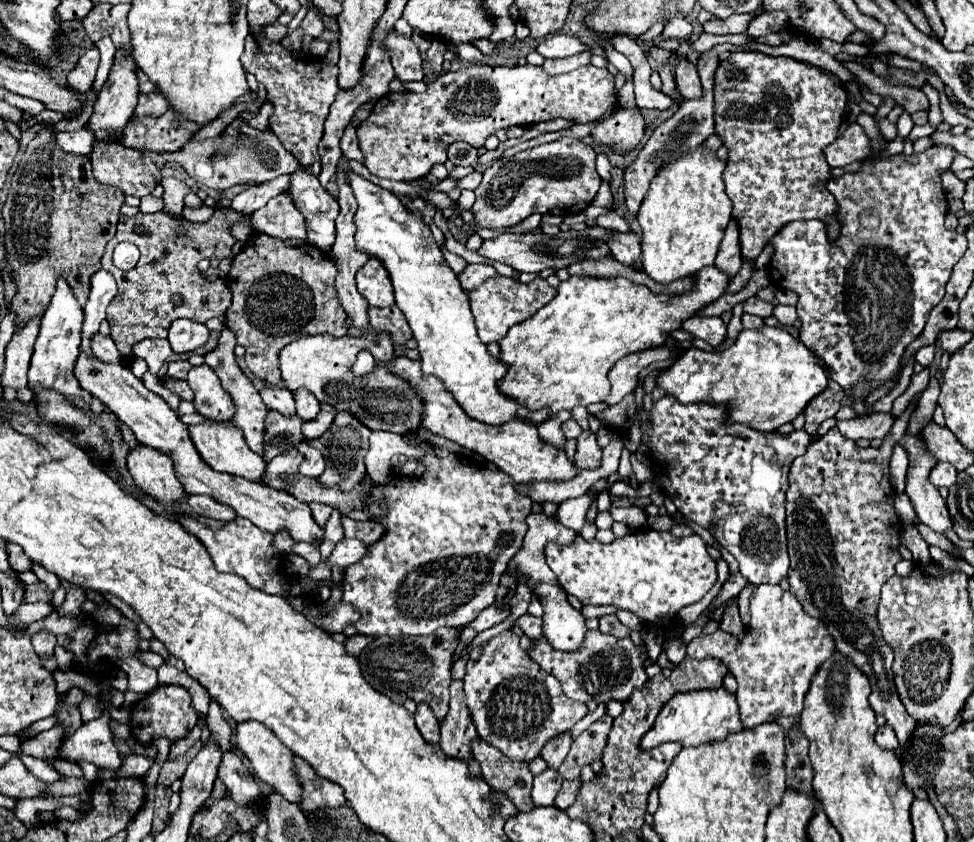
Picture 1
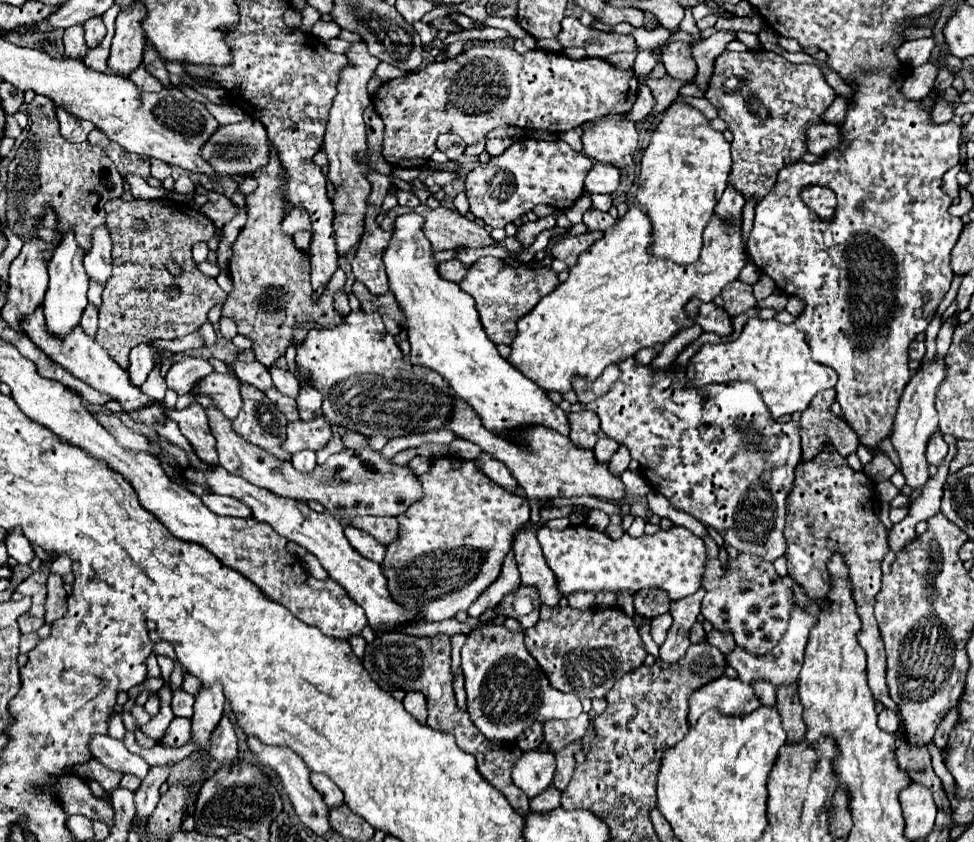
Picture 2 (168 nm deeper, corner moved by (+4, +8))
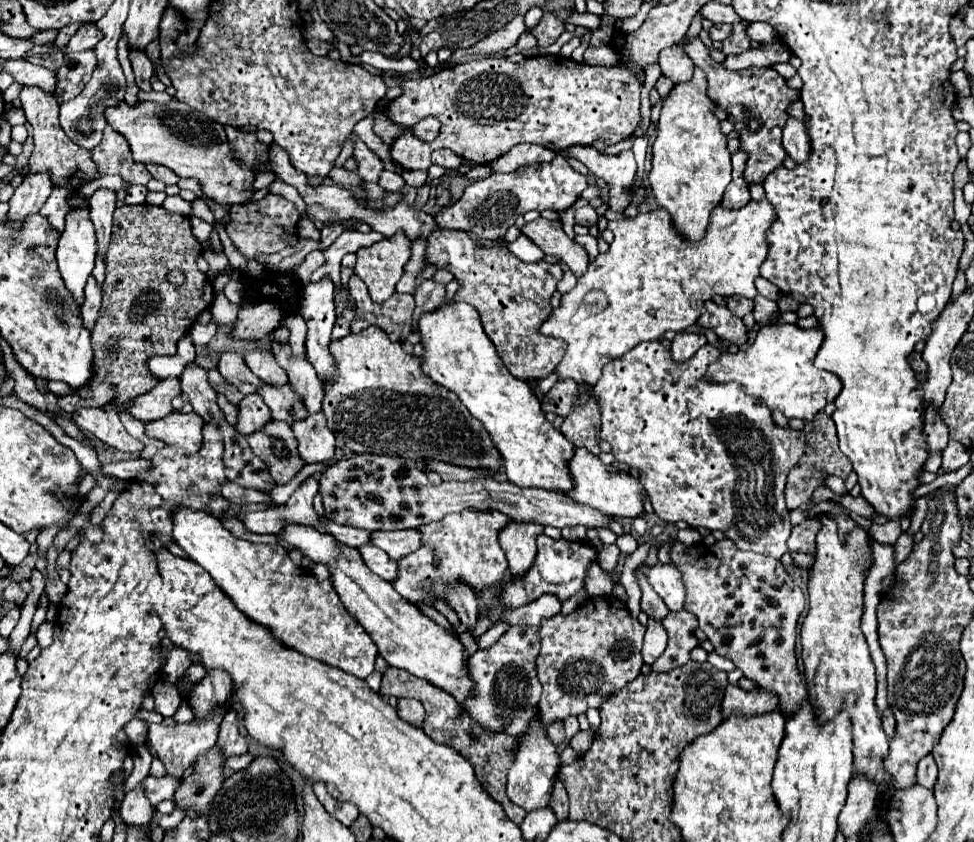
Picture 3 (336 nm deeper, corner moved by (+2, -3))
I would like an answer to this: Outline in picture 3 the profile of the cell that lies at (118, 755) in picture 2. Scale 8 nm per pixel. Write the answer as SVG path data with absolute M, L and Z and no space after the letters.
M165 775L161 779L157 777L145 777L143 779L143 787L145 787L145 795L149 795L149 801L153 805L159 805L161 801L175 801L175 791L179 789L181 779L173 777L173 775Z

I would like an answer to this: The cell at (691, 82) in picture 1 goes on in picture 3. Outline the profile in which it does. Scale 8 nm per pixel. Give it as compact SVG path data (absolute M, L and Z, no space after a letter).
M679 45L667 47L659 53L659 67L665 77L669 77L673 83L683 83L693 77L693 61Z

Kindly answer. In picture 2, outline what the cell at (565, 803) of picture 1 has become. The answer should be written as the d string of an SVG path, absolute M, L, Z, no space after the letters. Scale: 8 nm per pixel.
M549 786L545 792L541 792L539 796L535 796L531 800L531 810L533 812L549 812L559 808L561 804L561 790L557 790L555 786Z

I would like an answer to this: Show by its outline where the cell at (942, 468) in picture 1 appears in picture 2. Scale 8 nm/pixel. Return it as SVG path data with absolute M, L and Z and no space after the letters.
M937 432L937 434L929 440L929 444L927 444L927 460L929 460L929 464L941 466L943 460L947 458L947 452L949 452L949 446L945 444L943 436Z

